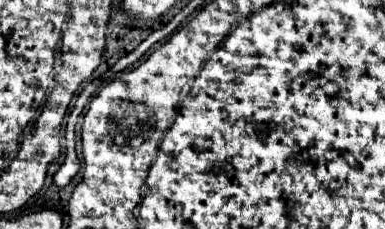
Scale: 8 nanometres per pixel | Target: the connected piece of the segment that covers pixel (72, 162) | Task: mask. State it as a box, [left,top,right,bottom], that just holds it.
[53,159,79,187]

